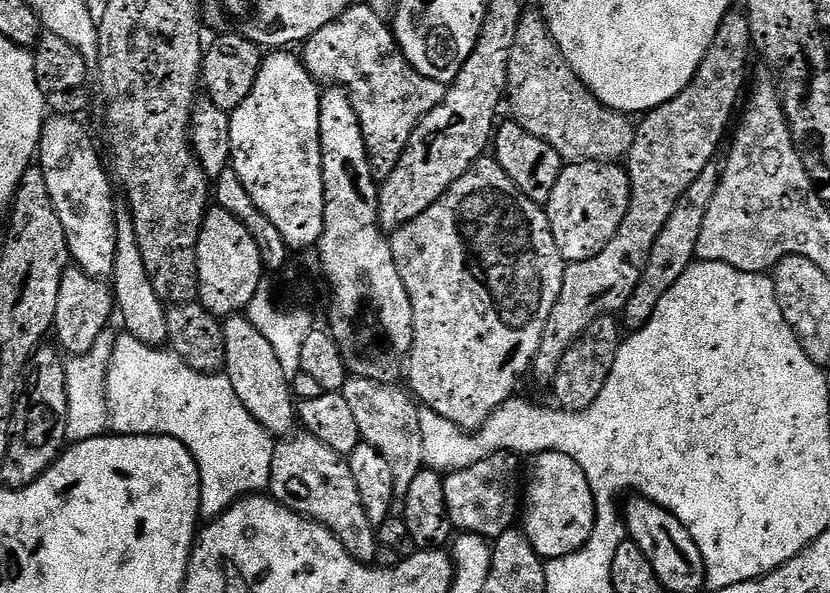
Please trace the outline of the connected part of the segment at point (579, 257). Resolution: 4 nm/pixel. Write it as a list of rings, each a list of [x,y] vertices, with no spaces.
[[[598,160],[565,163],[546,206],[554,242],[565,262],[586,262],[586,258],[602,254],[610,238],[618,234],[618,226],[622,226],[622,218],[626,218],[631,197],[630,178],[619,163]]]

